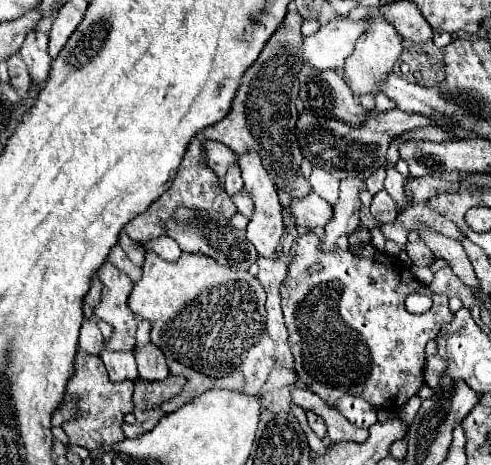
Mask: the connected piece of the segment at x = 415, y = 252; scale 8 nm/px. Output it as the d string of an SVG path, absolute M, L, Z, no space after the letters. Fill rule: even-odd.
M413 238L411 242L407 242L405 252L409 254L411 262L418 267L430 267L435 262L435 255L419 238Z

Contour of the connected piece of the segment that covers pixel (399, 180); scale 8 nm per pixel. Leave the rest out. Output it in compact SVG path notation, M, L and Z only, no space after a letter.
M387 168L387 178L385 178L385 190L387 194L397 202L399 212L405 210L405 190L403 190L405 178L395 170L395 168Z

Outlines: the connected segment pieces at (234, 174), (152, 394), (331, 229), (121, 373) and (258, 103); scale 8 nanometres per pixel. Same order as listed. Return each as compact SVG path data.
M233 166L233 170L229 170L229 174L225 176L225 192L229 196L235 196L237 192L243 190L243 180L241 180L241 172L239 166Z
M169 376L163 382L135 380L135 394L133 394L135 408L149 410L149 408L161 406L163 402L171 400L173 396L177 396L183 390L185 382L187 382L185 376Z
M349 180L349 182L341 182L341 196L337 200L337 204L333 206L333 218L331 222L323 228L325 236L321 238L321 252L329 252L335 248L339 236L351 236L357 226L359 226L359 190L365 188L365 184L361 180Z
M103 348L101 350L101 360L109 372L109 378L113 382L121 382L121 380L135 380L137 374L137 364L135 364L135 354L129 352L113 352Z
M287 12L283 24L273 32L261 50L259 58L245 70L241 86L231 102L229 114L203 130L205 140L217 140L229 146L235 154L257 150L265 168L269 170L277 188L289 192L291 198L303 198L311 192L309 182L299 174L303 154L297 142L297 74L299 74L299 46L301 46L301 16Z

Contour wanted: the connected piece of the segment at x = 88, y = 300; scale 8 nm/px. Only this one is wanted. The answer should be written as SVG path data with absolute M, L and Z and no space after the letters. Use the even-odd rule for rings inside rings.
M91 280L91 288L85 294L85 298L83 298L83 316L85 318L91 318L93 316L93 310L97 306L97 302L99 302L99 294L101 294L99 280Z

